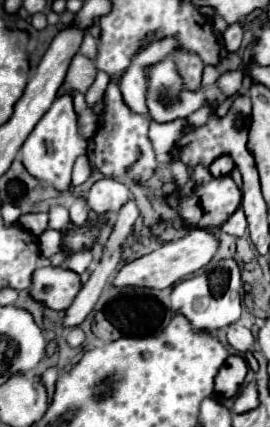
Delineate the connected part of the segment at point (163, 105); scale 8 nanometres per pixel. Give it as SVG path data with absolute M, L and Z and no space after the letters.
M167 57L161 63L149 67L149 91L147 91L147 107L149 107L149 117L153 121L159 123L167 123L167 121L175 121L175 119L185 119L189 117L193 111L197 111L205 101L213 103L213 101L223 101L221 91L213 85L213 87L199 87L199 91L185 91L183 89L183 81L177 75L175 63Z

